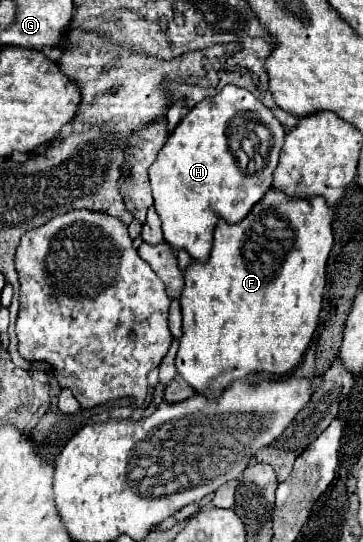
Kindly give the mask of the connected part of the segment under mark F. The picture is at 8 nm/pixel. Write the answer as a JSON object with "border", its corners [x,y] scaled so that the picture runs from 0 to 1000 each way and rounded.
{"border":[[[741,347],[730,365],[719,365],[719,373],[708,373],[708,380],[697,380],[697,387],[664,410],[636,413],[636,410],[620,410],[603,402],[603,410],[592,417],[592,446],[587,446],[576,480],[570,483],[526,480],[504,502],[510,531],[493,550],[499,576],[504,576],[504,620],[499,620],[499,635],[488,646],[482,675],[488,675],[488,686],[515,701],[515,708],[526,708],[554,727],[587,731],[587,727],[603,727],[642,701],[669,697],[686,686],[758,686],[758,690],[802,686],[829,668],[829,661],[835,661],[840,646],[851,642],[857,624],[873,609],[873,598],[879,598],[879,572],[884,572],[884,557],[890,557],[884,546],[890,546],[890,531],[895,531],[895,487],[901,487],[912,458],[917,458],[917,391],[890,365],[813,365],[813,362],[780,358],[763,347]]]}

